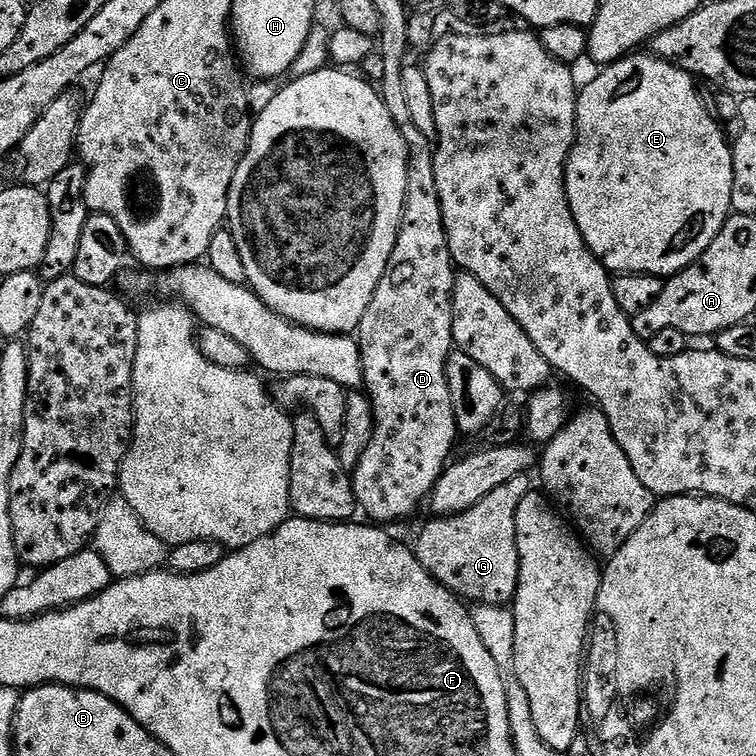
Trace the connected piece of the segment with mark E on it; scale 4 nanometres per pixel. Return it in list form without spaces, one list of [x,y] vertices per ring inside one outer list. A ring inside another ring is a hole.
[[[629,54],[622,60],[615,60],[607,65],[588,85],[579,89],[576,97],[576,140],[572,144],[572,152],[568,156],[568,166],[564,170],[564,193],[568,195],[570,210],[574,214],[574,222],[578,222],[578,230],[586,242],[586,246],[600,259],[600,263],[609,273],[650,274],[667,278],[675,276],[684,268],[688,268],[714,242],[714,238],[722,230],[732,212],[732,191],[734,190],[734,162],[732,161],[732,144],[724,137],[719,128],[713,109],[704,105],[700,92],[696,89],[697,77],[686,70],[674,66],[669,60],[661,60],[651,54]]]

